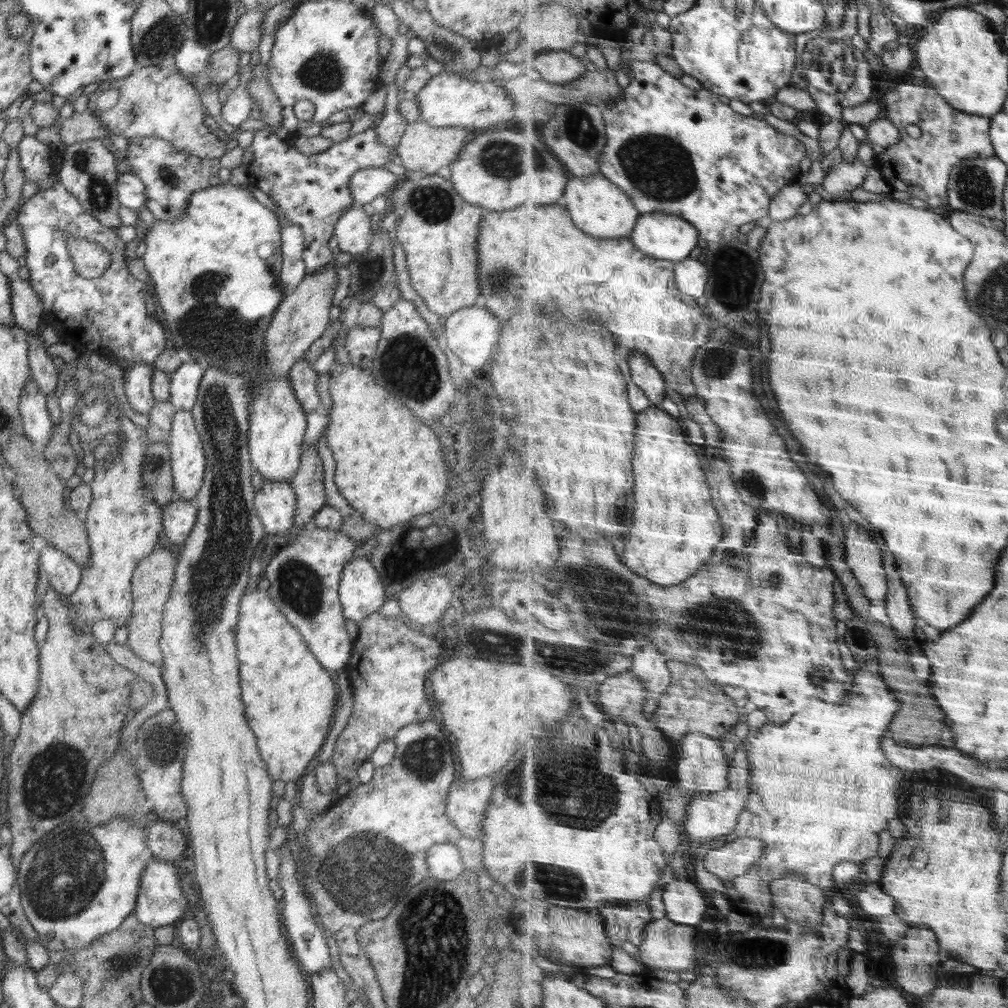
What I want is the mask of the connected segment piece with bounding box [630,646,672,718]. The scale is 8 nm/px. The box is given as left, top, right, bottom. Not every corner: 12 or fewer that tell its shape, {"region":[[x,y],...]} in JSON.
{"region":[[644,648],[630,669],[646,685],[646,718],[672,685],[668,658]]}

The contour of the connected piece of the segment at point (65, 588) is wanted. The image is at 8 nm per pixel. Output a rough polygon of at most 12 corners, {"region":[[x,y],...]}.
{"region":[[58,548],[40,550],[40,570],[67,597],[82,580],[82,567]]}

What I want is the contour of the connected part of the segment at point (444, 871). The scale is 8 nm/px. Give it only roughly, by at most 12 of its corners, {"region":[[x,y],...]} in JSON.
{"region":[[455,843],[427,850],[429,873],[454,880],[467,873]]}

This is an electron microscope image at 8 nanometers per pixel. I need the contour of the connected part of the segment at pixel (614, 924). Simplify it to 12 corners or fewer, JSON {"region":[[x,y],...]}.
{"region":[[648,902],[601,909],[616,945],[639,946],[653,920]]}

